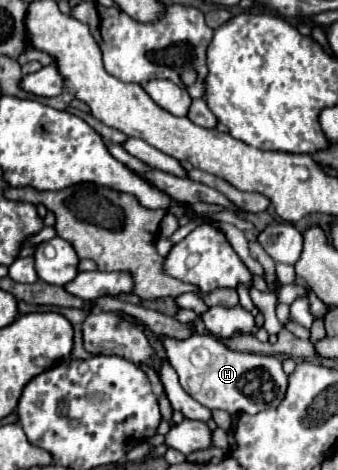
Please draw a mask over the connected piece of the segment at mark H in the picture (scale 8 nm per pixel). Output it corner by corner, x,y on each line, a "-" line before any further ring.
199,315
195,321
196,335
186,341
158,337
166,349
166,355
180,377
182,389
208,409
222,409
230,415
236,411
260,413
270,407
278,407
286,393
286,373
282,363
272,355
238,353
206,335
206,327

